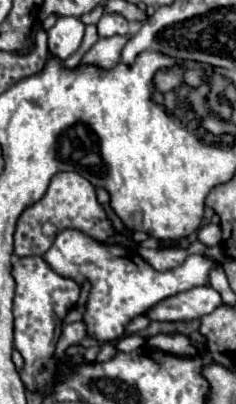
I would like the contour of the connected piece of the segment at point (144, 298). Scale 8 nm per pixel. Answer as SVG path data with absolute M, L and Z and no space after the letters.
M64 229L56 235L54 245L42 257L58 275L76 281L80 287L84 281L90 283L90 293L84 311L84 325L88 337L104 343L120 337L130 319L148 313L154 305L166 297L178 295L192 287L208 285L210 271L216 267L208 255L188 255L182 265L170 271L156 271L148 265L138 251L124 245L108 245L92 239L78 229Z

